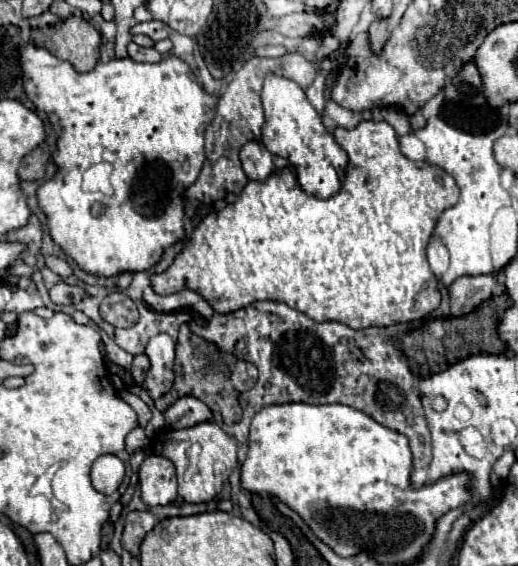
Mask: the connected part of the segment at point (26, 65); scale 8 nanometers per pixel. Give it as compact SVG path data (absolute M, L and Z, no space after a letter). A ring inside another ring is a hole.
M25 44L19 62L29 100L39 110L45 110L57 132L53 162L59 170L55 178L43 182L37 190L51 238L89 274L115 276L121 272L149 270L161 260L167 246L183 238L181 192L197 180L203 166L203 132L215 114L215 96L199 86L191 68L177 56L167 56L157 64L113 58L109 62L97 62L91 72L81 74L67 60L55 58L47 48ZM97 162L109 162L115 168L111 176L113 196L85 194L81 190L83 172Z

